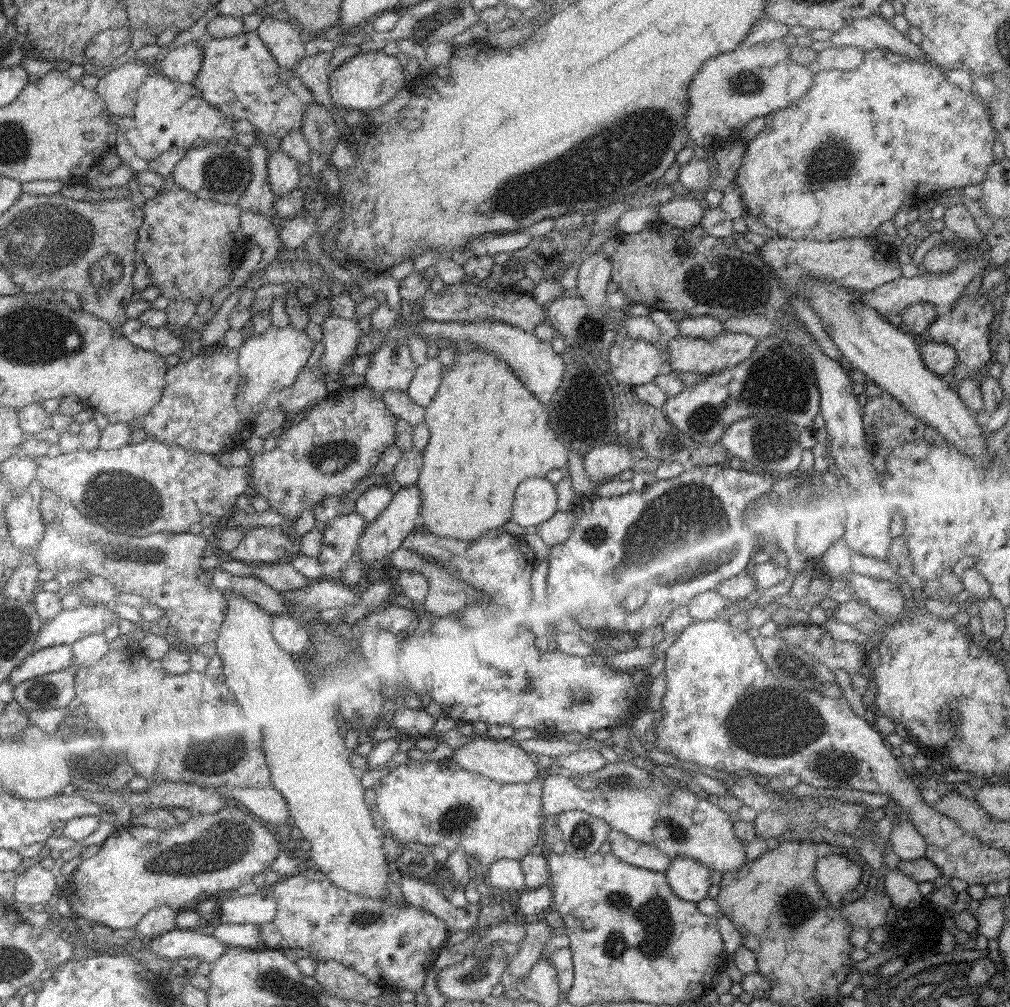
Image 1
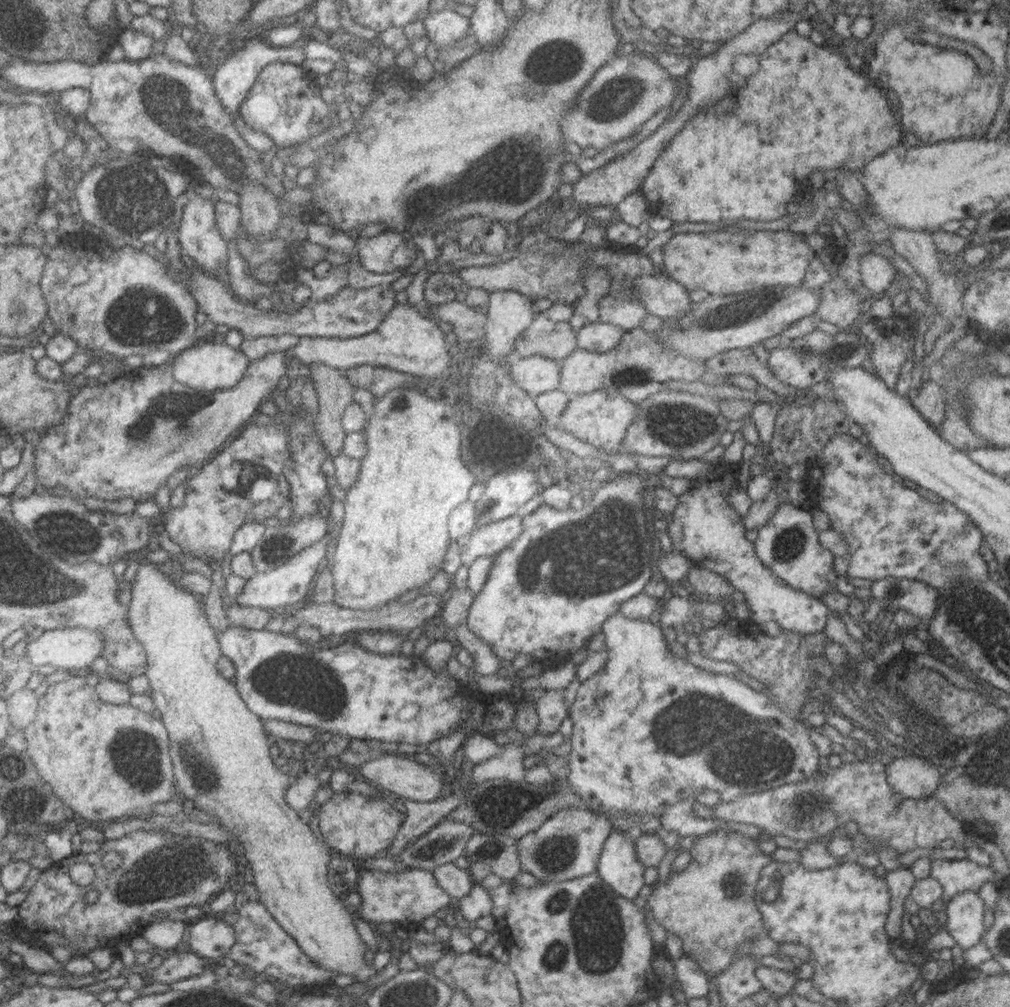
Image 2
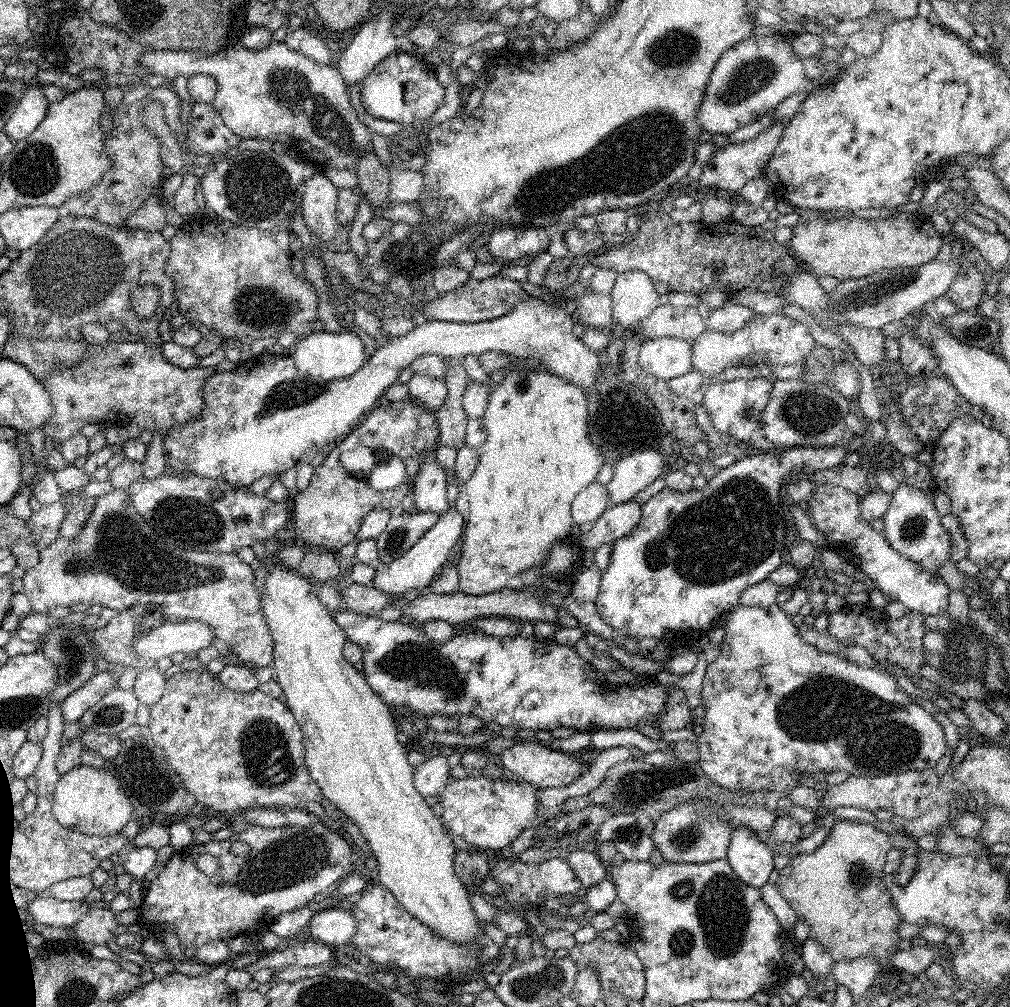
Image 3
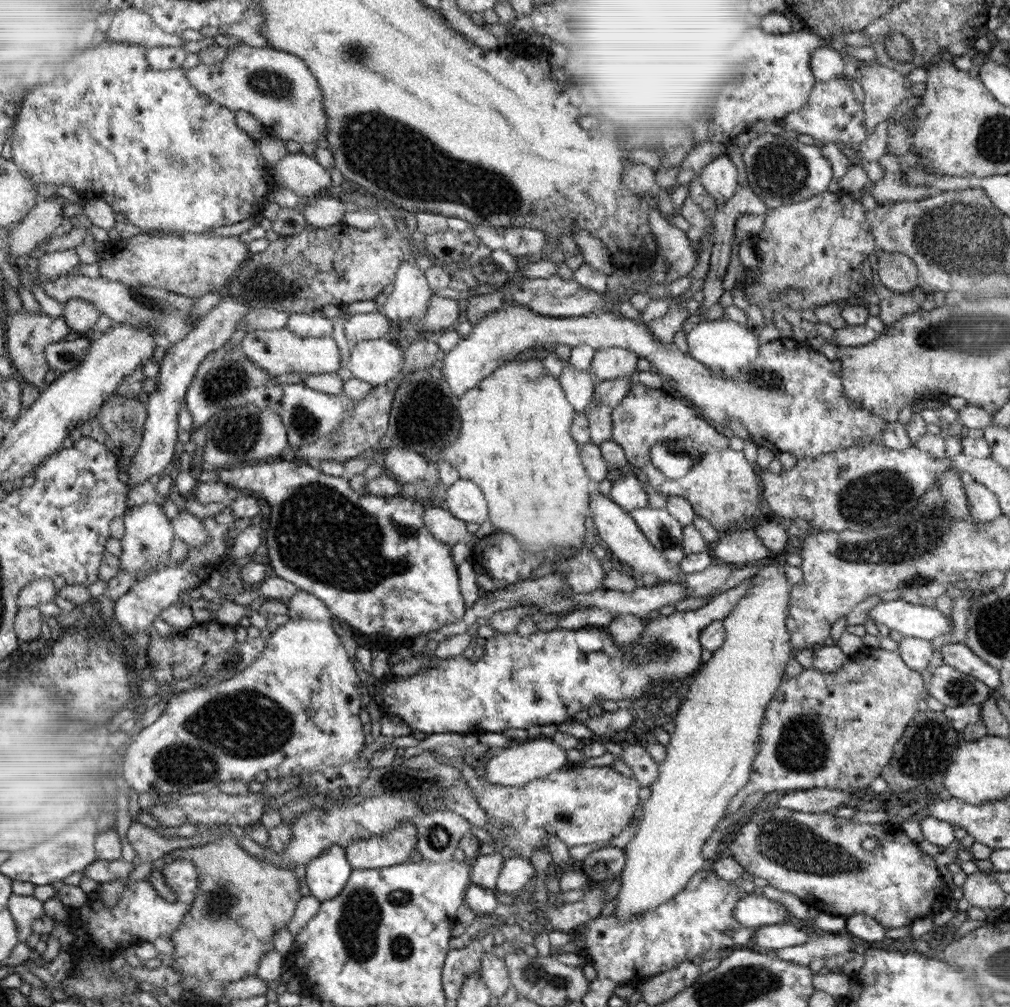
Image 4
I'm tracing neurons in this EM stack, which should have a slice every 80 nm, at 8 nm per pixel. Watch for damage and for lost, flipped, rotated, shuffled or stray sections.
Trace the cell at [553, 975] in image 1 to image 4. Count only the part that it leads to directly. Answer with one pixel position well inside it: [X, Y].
[474, 997]

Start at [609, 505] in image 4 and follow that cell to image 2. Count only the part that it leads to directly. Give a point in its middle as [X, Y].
[289, 584]

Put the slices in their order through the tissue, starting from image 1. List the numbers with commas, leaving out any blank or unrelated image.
1, 4, 3, 2

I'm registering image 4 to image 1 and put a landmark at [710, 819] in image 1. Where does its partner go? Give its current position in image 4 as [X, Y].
[306, 821]

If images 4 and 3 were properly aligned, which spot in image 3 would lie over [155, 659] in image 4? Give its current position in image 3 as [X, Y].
[911, 640]

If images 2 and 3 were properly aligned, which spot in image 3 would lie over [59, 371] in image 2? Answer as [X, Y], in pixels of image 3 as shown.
[182, 359]

